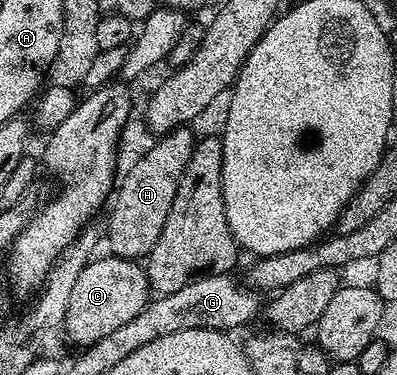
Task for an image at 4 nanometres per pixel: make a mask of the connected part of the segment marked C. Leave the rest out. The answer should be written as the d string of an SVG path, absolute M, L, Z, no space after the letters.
M94 256L87 267L79 271L79 280L75 287L71 287L63 333L77 347L99 343L99 339L123 327L130 319L135 319L135 315L139 315L139 311L143 311L143 307L151 300L149 274L144 264L128 257L101 256Z

